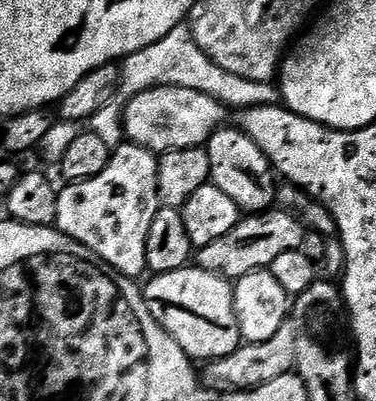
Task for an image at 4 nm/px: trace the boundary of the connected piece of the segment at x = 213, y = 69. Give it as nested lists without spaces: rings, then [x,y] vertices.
[[[183,24],[172,28],[168,36],[156,40],[156,44],[148,44],[148,48],[140,48],[140,52],[129,54],[121,63],[122,83],[118,95],[111,100],[88,123],[89,133],[100,136],[110,151],[115,151],[127,141],[126,136],[126,106],[136,96],[161,86],[176,88],[192,88],[196,92],[204,92],[217,98],[223,104],[231,107],[245,108],[248,106],[277,106],[280,102],[280,90],[274,82],[249,82],[244,76],[232,76],[232,72],[224,72],[220,64],[213,62],[210,57],[196,44],[189,25]]]

